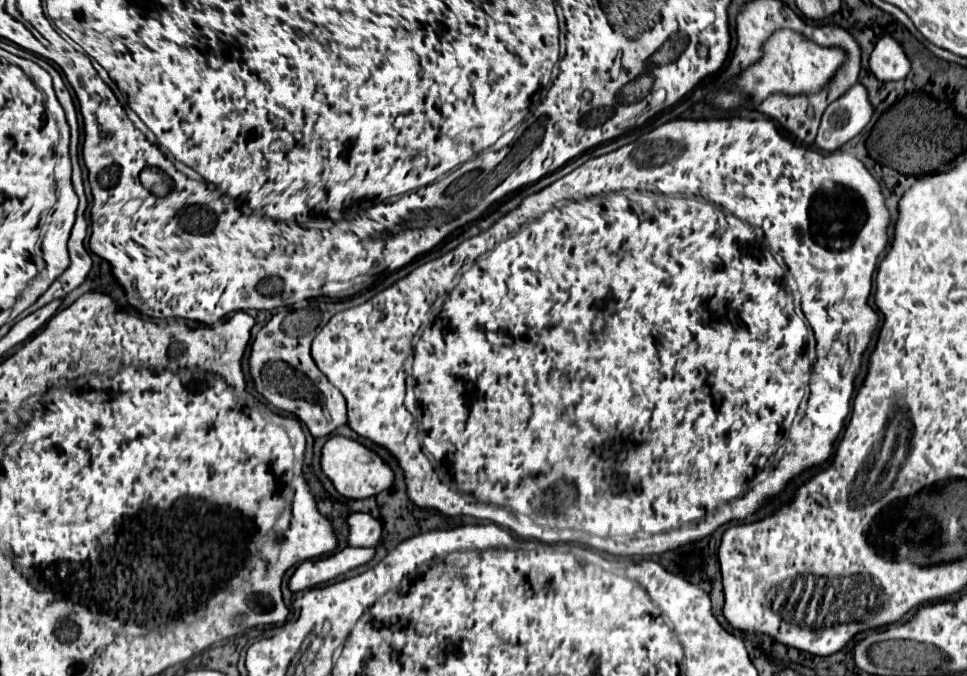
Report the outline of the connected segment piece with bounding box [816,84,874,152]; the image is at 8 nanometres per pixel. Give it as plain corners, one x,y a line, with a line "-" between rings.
856,84
848,94
840,96
826,108
816,136
816,146
824,152
834,152
848,140
858,136
872,118
872,104
862,84

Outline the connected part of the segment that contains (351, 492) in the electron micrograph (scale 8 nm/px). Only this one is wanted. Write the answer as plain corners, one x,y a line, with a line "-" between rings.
330,436
328,442
322,448
322,470
326,476
332,480
336,490
344,498
368,498
376,496
384,490
388,490
394,482
394,472
392,468
370,448
364,444
344,438
344,436

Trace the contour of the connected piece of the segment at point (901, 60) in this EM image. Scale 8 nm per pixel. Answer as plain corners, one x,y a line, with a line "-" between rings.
882,36
870,56
870,70
880,82
904,80
910,72
910,60
904,46
892,36

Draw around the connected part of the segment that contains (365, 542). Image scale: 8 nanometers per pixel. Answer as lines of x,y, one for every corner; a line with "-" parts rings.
352,514
348,518
350,524
350,536
348,536
348,544
350,546
378,546
382,540
382,522
376,520
370,514

